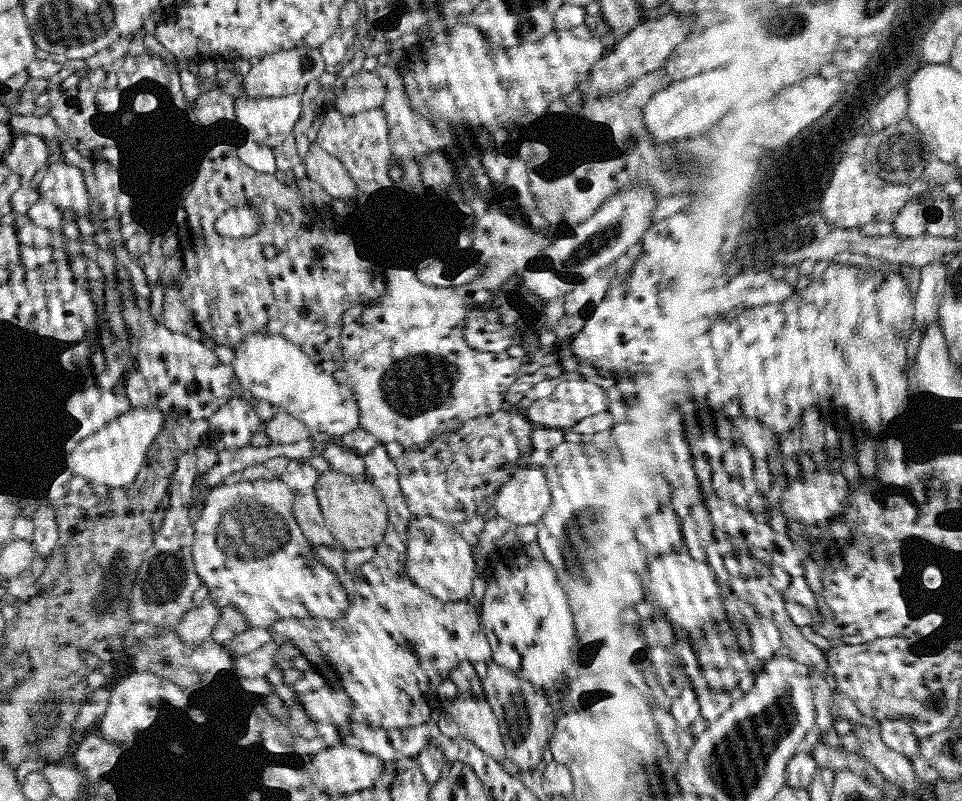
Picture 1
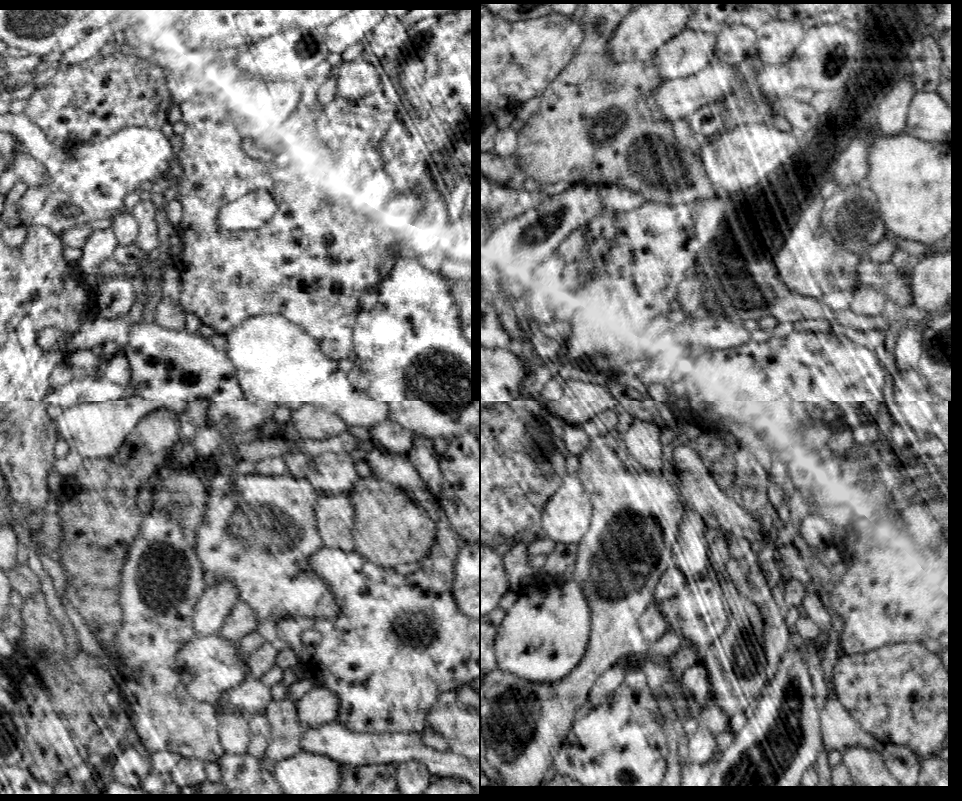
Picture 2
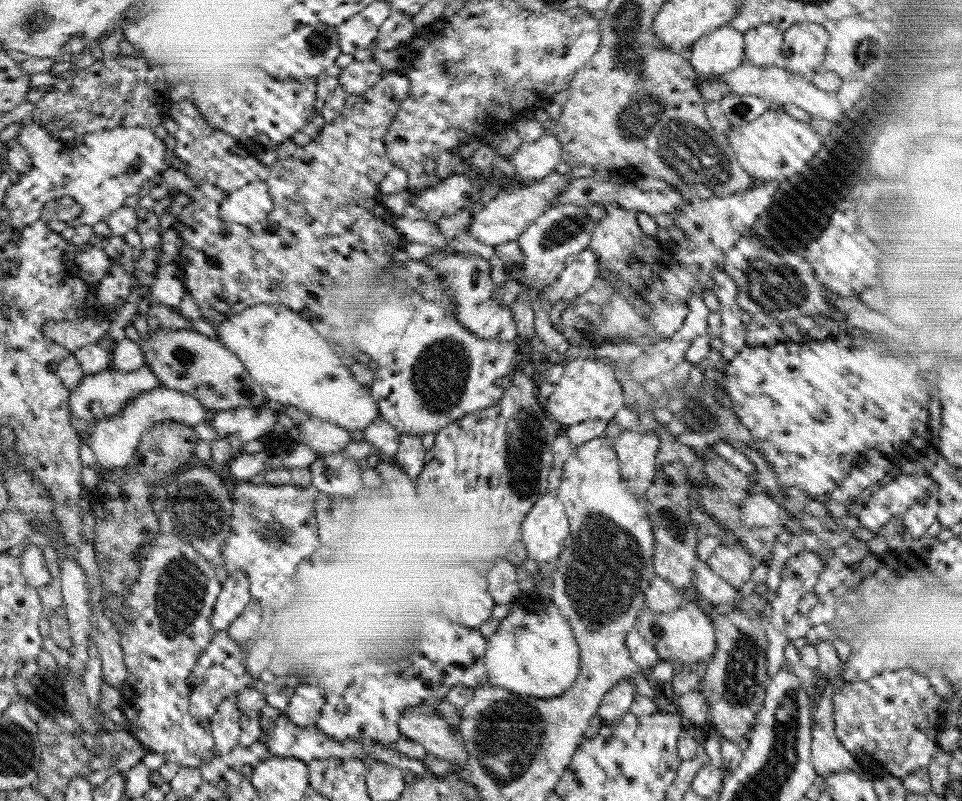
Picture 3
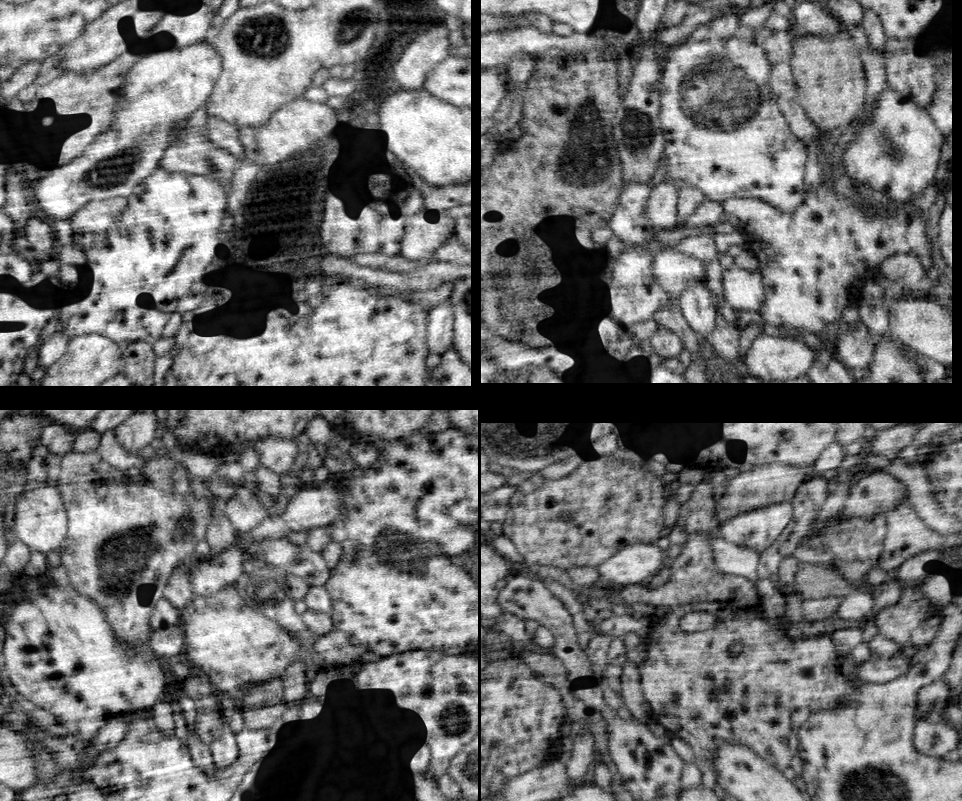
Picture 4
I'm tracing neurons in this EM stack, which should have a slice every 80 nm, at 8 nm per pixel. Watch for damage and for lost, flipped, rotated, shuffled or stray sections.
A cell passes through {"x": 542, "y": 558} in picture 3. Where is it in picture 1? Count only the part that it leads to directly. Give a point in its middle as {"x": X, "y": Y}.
{"x": 524, "y": 499}

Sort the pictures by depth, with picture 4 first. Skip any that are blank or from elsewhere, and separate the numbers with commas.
4, 1, 2, 3

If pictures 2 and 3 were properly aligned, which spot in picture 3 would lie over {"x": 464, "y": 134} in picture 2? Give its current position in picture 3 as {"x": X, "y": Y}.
{"x": 482, "y": 118}

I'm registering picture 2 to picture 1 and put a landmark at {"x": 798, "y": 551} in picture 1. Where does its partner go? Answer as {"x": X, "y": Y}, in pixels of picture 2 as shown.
{"x": 807, "y": 545}

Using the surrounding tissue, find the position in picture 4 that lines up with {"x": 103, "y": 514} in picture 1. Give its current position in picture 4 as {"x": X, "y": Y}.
{"x": 564, "y": 63}

